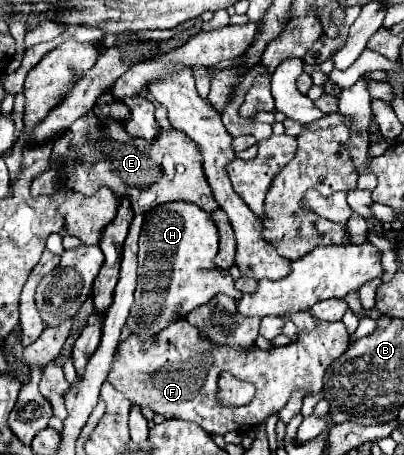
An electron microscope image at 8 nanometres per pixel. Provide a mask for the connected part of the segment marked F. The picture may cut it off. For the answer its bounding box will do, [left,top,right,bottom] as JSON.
[106,319,348,435]

